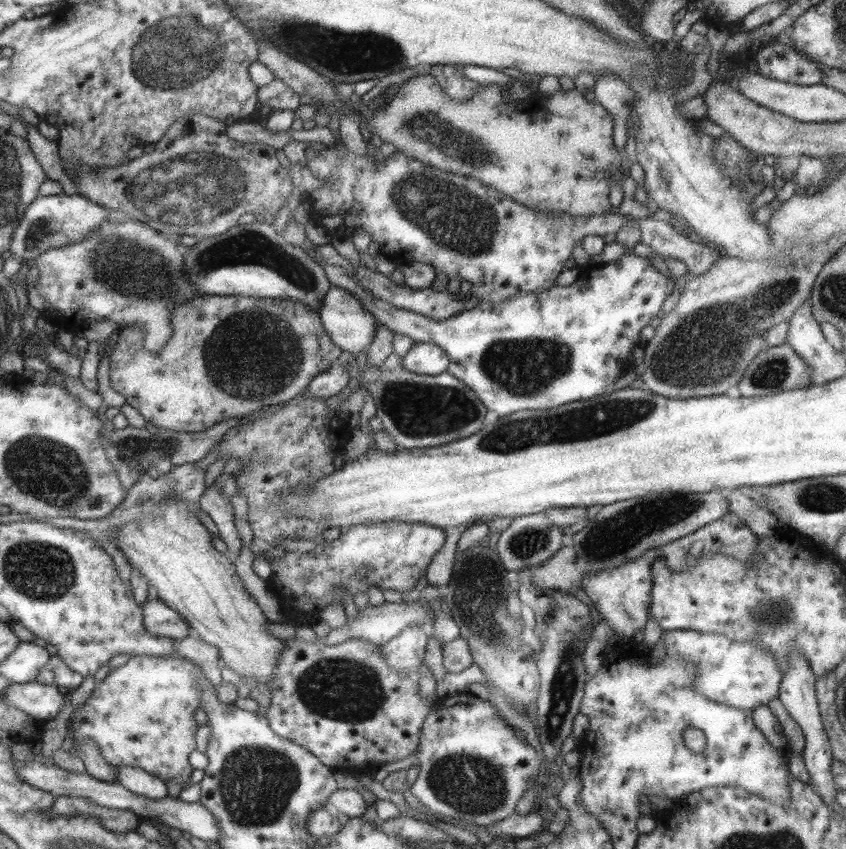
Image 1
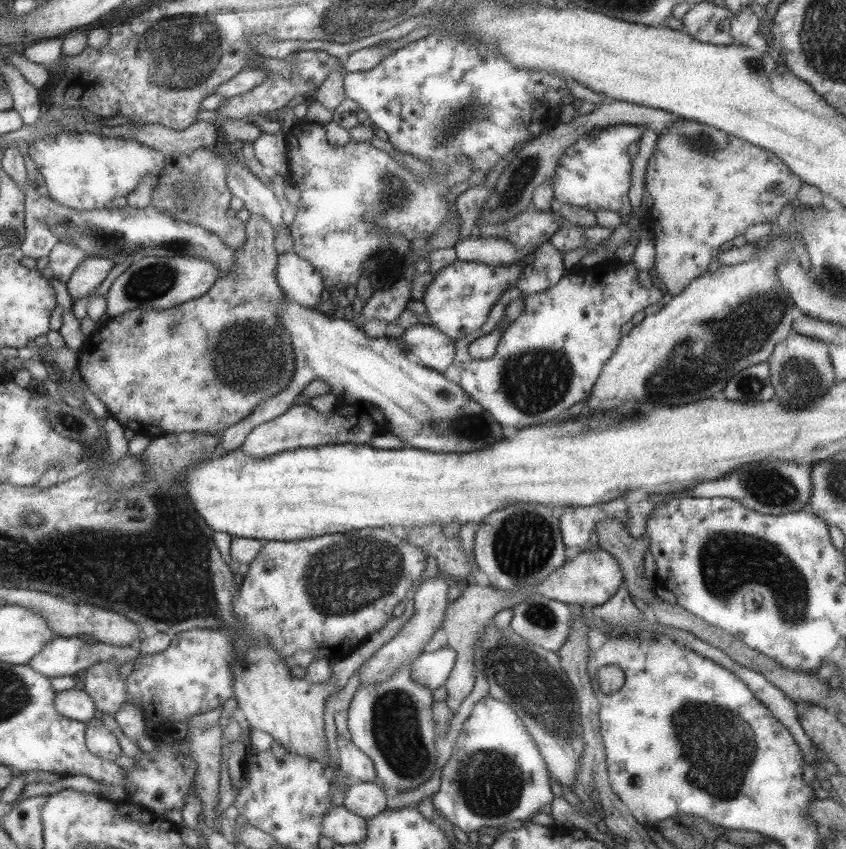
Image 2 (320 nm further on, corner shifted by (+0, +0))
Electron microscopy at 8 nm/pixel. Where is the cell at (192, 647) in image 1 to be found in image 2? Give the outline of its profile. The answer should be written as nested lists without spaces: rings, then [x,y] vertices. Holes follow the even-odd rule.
[[[80,635],[72,637],[54,636],[51,639],[51,643],[45,645],[39,653],[31,657],[31,660],[28,660],[27,666],[36,670],[39,674],[46,676],[48,679],[71,675],[78,677],[83,670],[92,664],[110,660],[117,662],[117,664],[125,664],[131,660],[135,661],[137,656],[139,656],[139,648],[137,648],[137,645],[119,648],[98,641],[93,642],[93,644],[87,644],[85,641],[86,640],[82,639]]]

